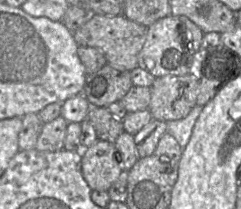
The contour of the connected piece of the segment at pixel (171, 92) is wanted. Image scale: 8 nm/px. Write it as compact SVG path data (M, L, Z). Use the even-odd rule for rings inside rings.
M192 74L155 77L148 107L153 119L168 122L186 117L197 105L199 82L200 77Z

